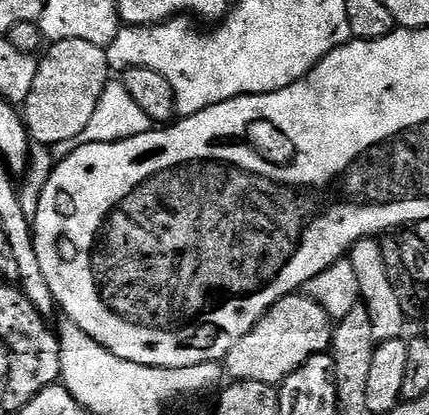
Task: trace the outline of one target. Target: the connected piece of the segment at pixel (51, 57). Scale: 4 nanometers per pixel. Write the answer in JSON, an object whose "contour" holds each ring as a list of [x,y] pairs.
{"contour":[[[86,39],[54,41],[48,48],[44,50],[45,58],[42,56],[38,60],[35,83],[31,83],[31,95],[23,106],[23,120],[29,137],[36,144],[52,147],[67,139],[77,139],[83,127],[87,127],[87,122],[95,111],[95,103],[99,103],[99,95],[103,95],[111,80],[111,70],[105,49],[89,43]]]}

